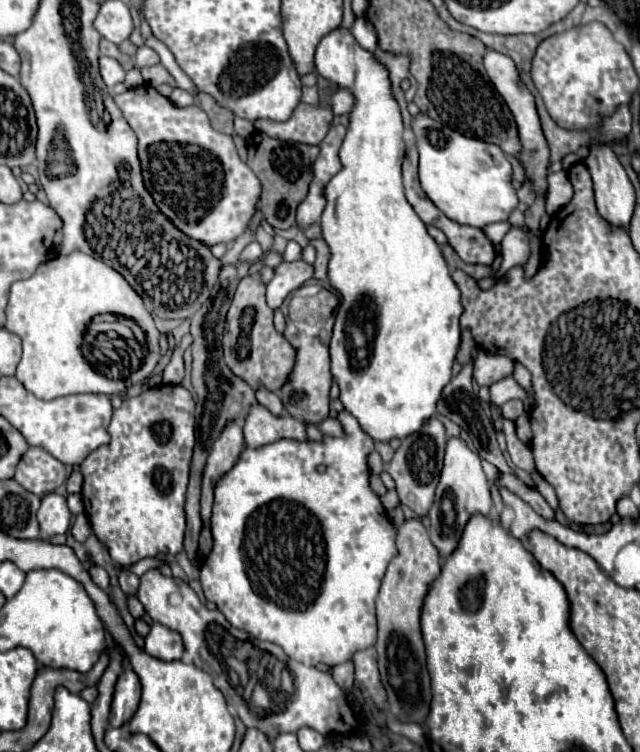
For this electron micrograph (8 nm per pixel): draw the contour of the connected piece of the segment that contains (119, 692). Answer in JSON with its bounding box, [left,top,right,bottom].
[110,669,140,727]

